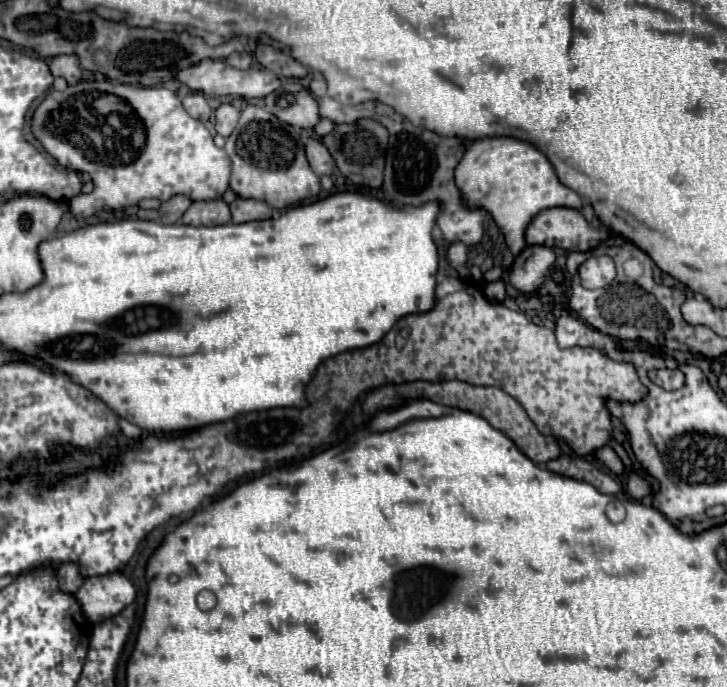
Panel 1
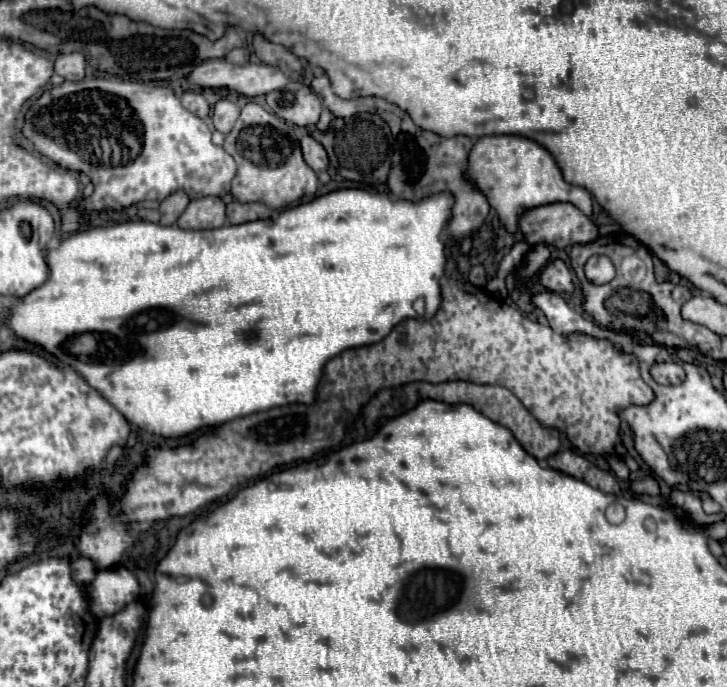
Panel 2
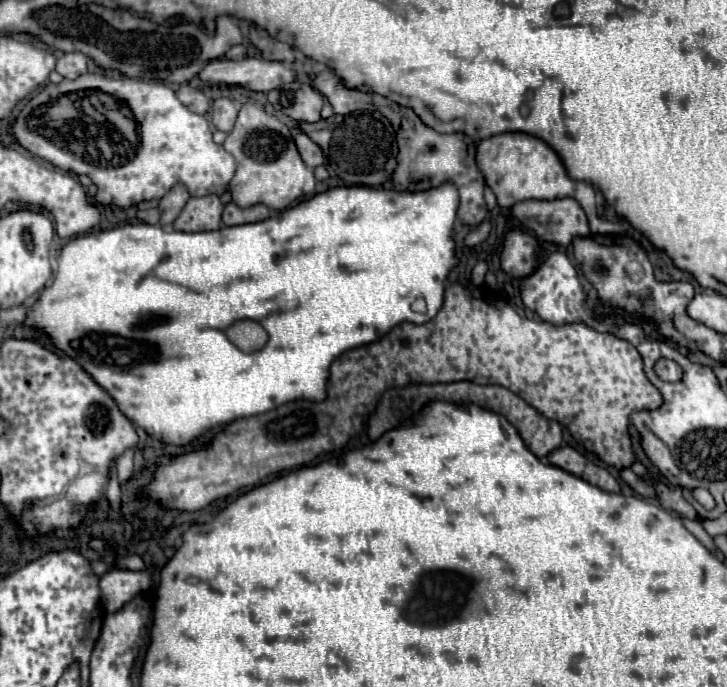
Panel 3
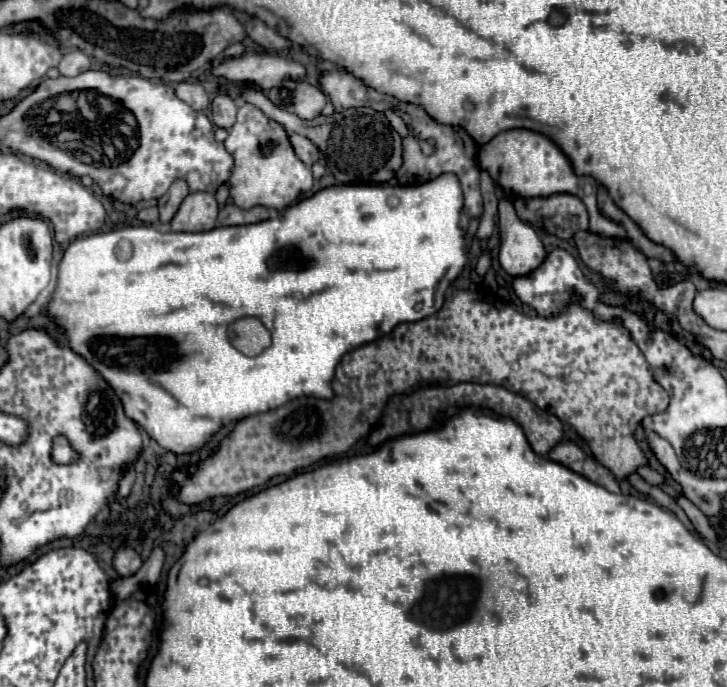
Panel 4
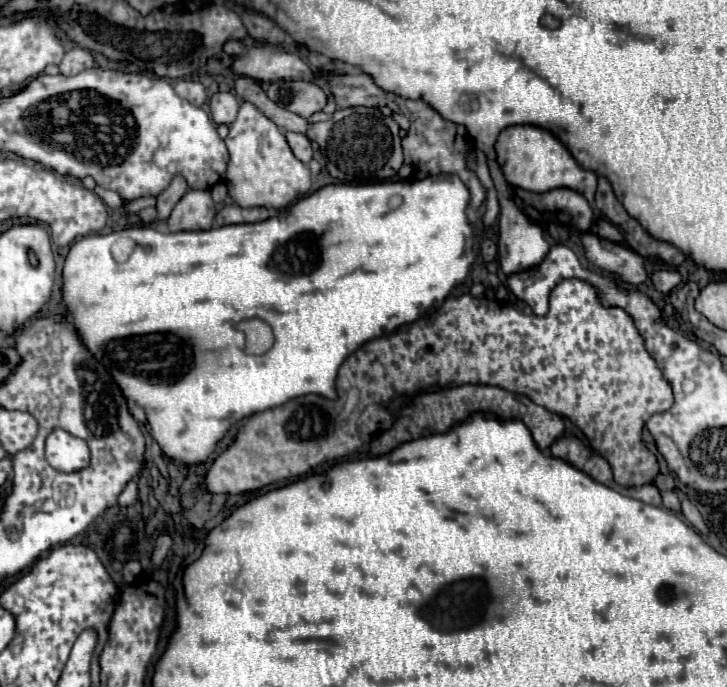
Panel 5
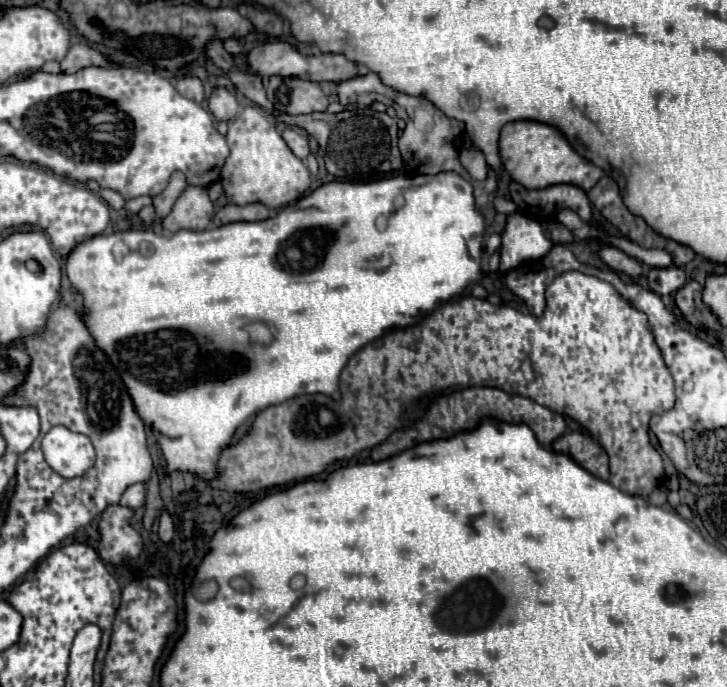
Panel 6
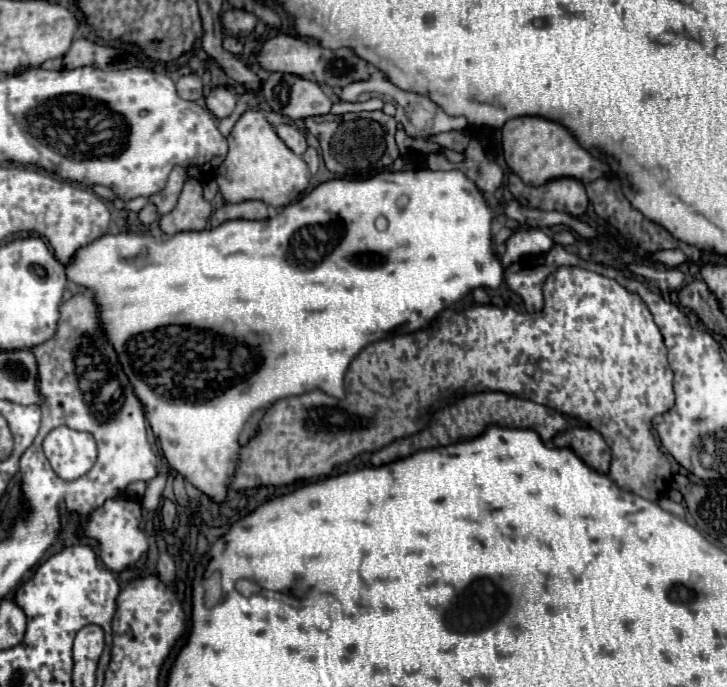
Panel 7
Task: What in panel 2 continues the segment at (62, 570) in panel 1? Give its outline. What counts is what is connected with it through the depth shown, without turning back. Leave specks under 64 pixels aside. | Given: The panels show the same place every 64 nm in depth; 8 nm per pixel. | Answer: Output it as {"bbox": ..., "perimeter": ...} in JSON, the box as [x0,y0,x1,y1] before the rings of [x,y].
{"bbox":[70,558,96,586],"perimeter":[[[76,558],[70,562],[70,570],[72,570],[72,580],[82,586],[88,584],[92,580],[92,576],[96,576],[96,568],[92,564],[92,560],[84,560],[84,558]]]}

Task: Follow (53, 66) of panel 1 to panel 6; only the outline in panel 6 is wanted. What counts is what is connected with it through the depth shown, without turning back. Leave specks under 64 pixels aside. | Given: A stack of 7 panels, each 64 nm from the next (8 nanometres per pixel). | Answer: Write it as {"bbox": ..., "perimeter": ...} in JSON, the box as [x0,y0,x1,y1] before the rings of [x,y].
{"bbox":[60,44,112,74],"perimeter":[[[74,44],[68,50],[68,54],[64,56],[64,60],[60,62],[60,66],[62,66],[64,74],[74,74],[88,66],[112,66],[112,64],[106,62],[104,56],[96,50],[92,50],[88,44]]]}

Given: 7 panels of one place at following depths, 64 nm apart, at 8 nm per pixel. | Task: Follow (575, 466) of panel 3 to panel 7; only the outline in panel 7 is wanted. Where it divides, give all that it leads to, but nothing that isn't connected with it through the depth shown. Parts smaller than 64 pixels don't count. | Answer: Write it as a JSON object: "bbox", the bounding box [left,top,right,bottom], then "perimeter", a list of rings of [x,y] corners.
{"bbox":[554,428,610,474],"perimeter":[[[574,428],[566,430],[554,438],[556,448],[570,448],[584,464],[594,468],[600,474],[608,474],[610,468],[610,450],[602,436],[592,428]]]}

